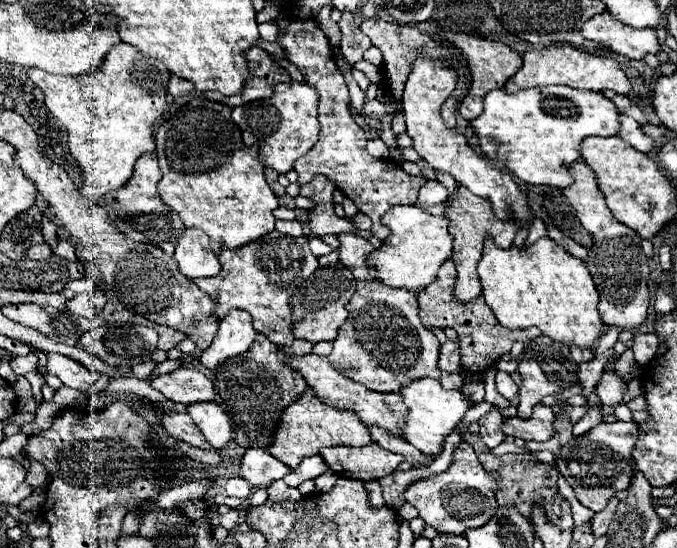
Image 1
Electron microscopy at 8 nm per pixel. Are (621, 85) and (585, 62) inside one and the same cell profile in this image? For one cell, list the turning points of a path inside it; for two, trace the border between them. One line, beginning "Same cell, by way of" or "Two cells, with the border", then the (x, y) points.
Same cell, by way of (603, 71)

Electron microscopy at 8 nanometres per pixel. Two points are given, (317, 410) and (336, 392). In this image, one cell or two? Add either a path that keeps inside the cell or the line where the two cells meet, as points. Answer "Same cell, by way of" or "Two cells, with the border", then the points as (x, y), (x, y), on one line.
Two cells, with the border (308, 386), (312, 387), (313, 391), (316, 391), (316, 394), (319, 396), (319, 399), (324, 400), (327, 405), (338, 408), (350, 408), (355, 413)

